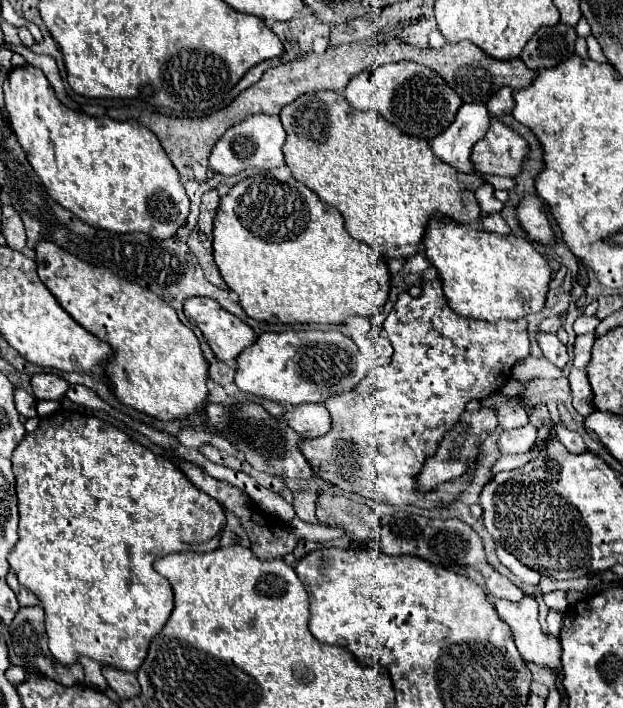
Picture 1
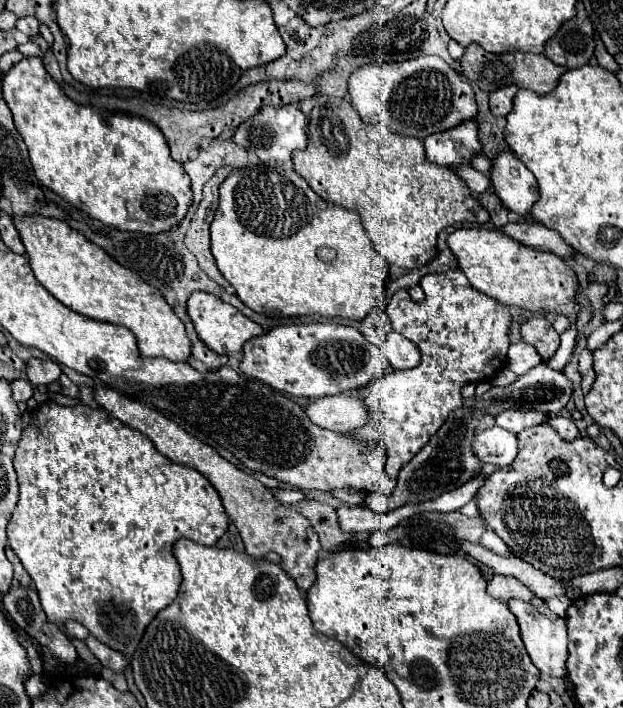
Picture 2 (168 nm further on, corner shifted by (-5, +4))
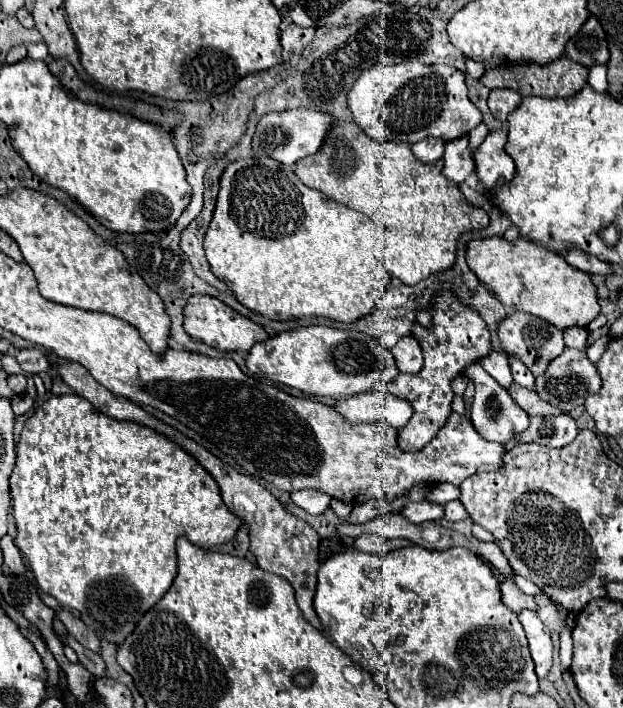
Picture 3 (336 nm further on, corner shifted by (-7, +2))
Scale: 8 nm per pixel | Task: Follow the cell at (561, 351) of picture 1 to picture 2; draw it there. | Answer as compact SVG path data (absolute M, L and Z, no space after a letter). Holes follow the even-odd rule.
M527 317L521 323L521 339L533 345L543 359L551 359L559 349L559 333L547 317Z

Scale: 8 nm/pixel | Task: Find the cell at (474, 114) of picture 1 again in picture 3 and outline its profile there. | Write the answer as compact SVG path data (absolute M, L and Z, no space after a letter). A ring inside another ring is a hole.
M427 137L425 141L419 141L417 145L413 145L413 153L423 163L435 163L443 157L443 147L445 147L445 141L435 139L435 137Z

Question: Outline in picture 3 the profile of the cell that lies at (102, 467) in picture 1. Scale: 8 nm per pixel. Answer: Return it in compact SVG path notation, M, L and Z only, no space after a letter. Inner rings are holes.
M61 395L45 401L27 421L21 431L19 443L17 443L17 465L11 479L11 505L13 505L13 519L15 519L15 545L25 555L29 567L35 573L37 585L43 593L55 597L61 607L69 607L81 613L81 621L93 629L101 639L113 641L115 645L121 645L133 631L137 621L157 603L163 599L165 591L175 581L177 575L177 537L185 535L189 541L193 541L199 547L213 547L221 545L229 539L233 539L235 531L239 529L241 521L225 507L219 487L213 481L213 477L179 445L169 441L167 437L155 433L149 427L131 423L131 421L113 421L111 417L105 417L103 413L97 413L89 401L85 401L79 395Z

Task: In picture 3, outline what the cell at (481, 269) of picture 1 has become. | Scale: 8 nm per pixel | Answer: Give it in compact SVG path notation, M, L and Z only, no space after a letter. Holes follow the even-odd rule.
M497 235L471 239L465 247L465 259L477 279L487 285L507 309L533 313L559 329L573 325L587 327L599 315L597 293L591 277L579 269L573 269L561 255L537 245L535 241L525 237L507 241Z

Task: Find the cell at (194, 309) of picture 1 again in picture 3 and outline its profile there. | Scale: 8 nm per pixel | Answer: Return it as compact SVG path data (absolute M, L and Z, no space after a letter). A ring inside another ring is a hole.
M209 295L189 297L187 307L185 307L183 327L193 339L203 341L205 345L209 345L217 351L249 351L255 343L269 339L269 335L265 333L265 329L261 325L257 325L255 321L239 315L235 309L231 309L223 301L209 297Z

